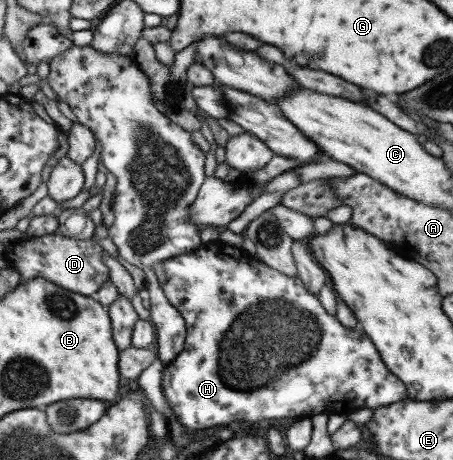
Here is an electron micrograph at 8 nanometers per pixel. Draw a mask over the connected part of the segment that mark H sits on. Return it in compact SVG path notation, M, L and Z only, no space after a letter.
M219 240L211 243L210 249L198 249L190 254L177 256L161 263L158 266L158 275L171 303L186 316L187 325L190 328L186 349L167 366L163 388L165 388L169 404L175 409L175 414L179 415L183 424L191 430L211 429L211 427L219 427L219 425L237 423L237 421L255 423L261 419L283 419L283 417L300 419L319 414L348 416L361 407L369 407L375 411L378 407L389 406L408 397L405 383L397 379L395 375L391 375L391 371L387 371L388 367L383 363L379 350L375 348L375 344L363 330L359 327L356 329L345 327L335 316L329 314L319 302L318 296L306 287L298 275L288 276L282 271L264 264L257 256L245 249L225 245L223 241Z

